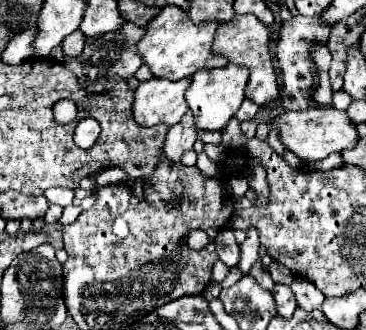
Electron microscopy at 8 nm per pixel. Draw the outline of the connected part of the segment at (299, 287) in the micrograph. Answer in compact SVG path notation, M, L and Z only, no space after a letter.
M295 278L293 284L291 284L291 290L297 298L297 304L305 310L313 310L313 308L319 308L325 300L325 296L315 288L315 284L307 282L307 280L301 280L301 278Z

